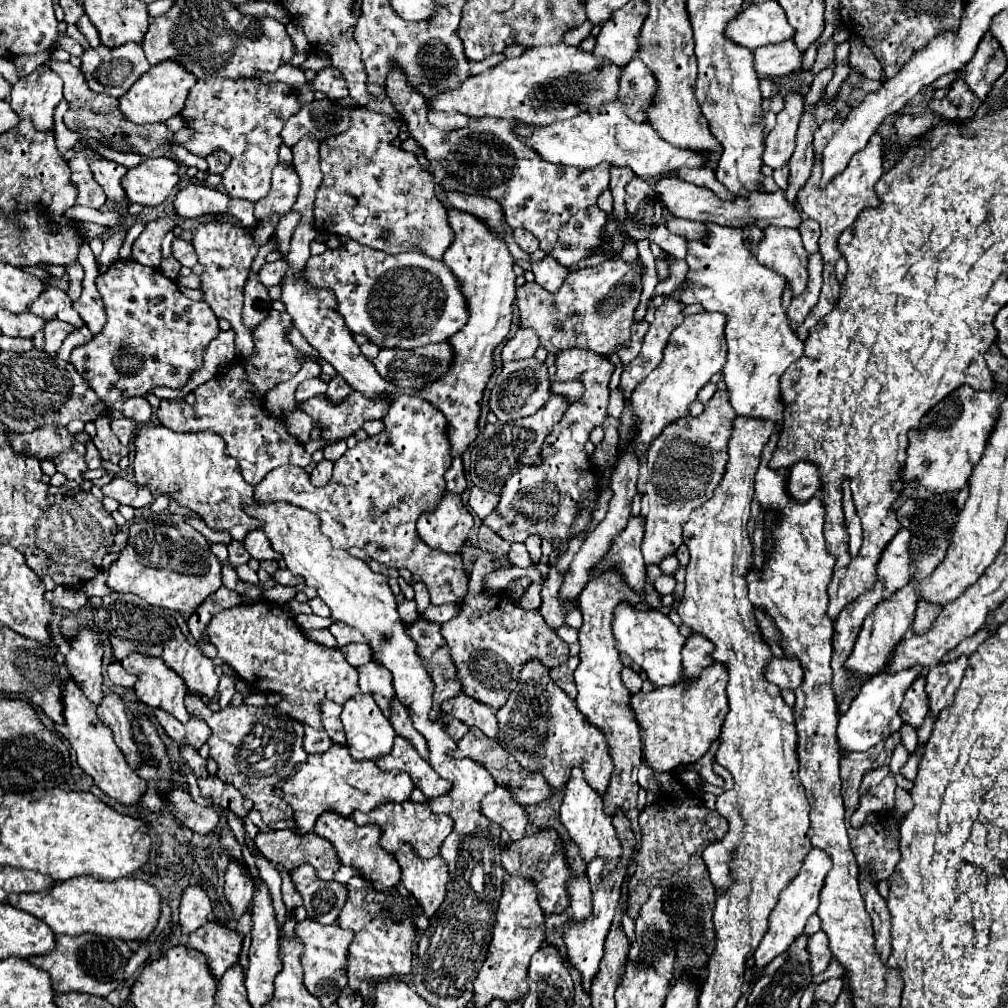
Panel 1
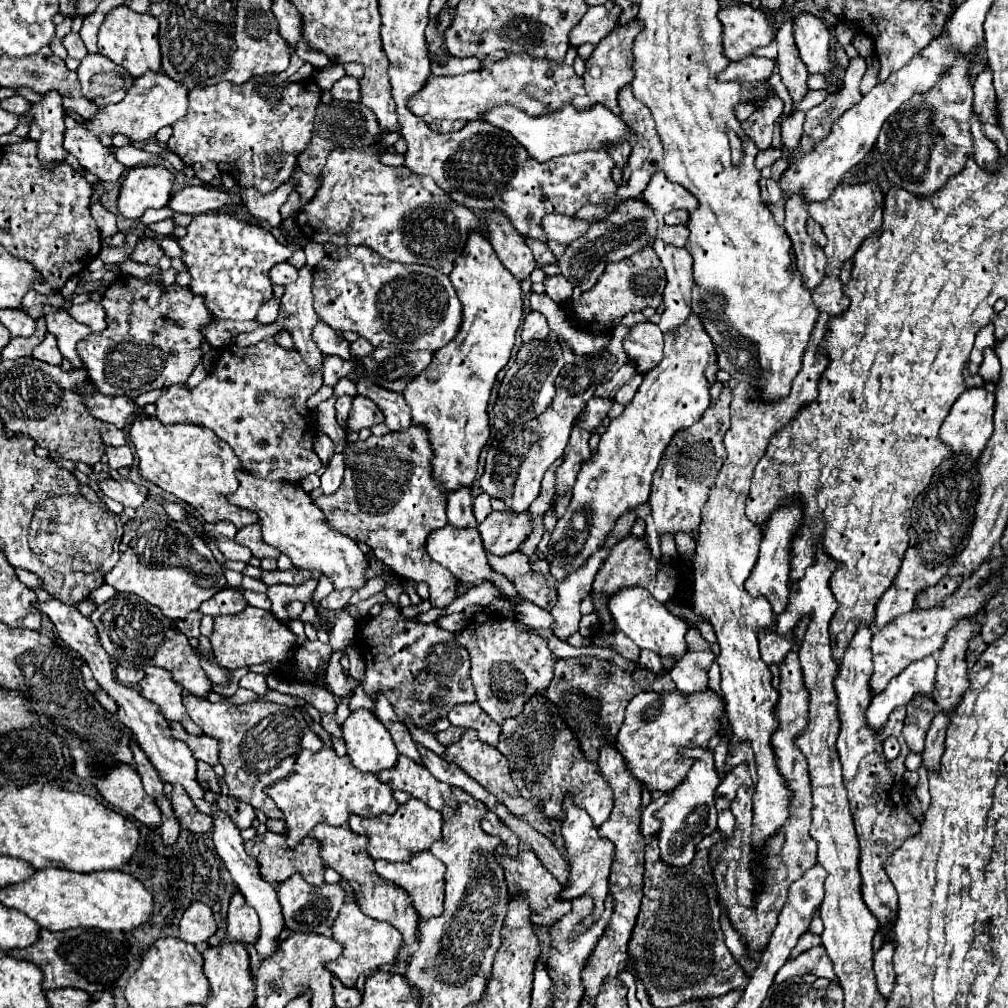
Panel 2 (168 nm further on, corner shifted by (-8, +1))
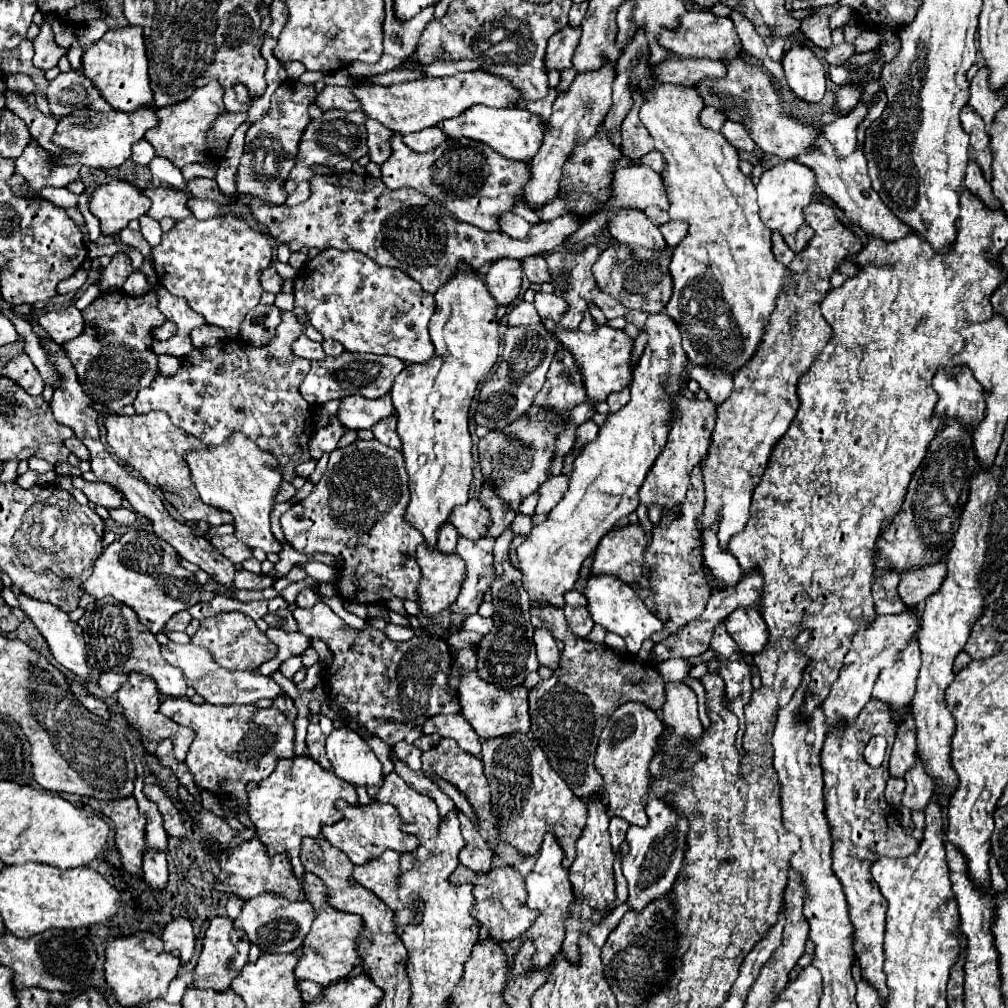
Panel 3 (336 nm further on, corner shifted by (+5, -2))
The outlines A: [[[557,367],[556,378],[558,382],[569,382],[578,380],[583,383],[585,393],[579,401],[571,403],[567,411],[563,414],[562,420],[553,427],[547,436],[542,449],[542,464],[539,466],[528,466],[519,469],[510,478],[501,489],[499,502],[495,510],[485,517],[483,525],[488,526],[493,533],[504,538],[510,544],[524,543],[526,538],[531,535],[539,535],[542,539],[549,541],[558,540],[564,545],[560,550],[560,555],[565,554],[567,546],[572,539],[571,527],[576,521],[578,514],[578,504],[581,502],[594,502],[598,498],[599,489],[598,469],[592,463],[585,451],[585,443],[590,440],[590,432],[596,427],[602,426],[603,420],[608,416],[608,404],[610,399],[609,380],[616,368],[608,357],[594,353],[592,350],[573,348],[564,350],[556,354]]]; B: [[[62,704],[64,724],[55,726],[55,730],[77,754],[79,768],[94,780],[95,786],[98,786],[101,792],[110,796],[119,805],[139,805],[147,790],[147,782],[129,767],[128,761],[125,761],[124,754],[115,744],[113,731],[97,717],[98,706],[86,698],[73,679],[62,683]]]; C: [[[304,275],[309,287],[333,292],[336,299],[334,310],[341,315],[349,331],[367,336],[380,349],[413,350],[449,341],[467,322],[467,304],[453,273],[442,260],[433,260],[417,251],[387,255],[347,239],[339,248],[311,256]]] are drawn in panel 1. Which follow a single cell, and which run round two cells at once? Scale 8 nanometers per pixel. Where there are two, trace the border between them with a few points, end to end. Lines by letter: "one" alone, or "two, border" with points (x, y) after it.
A: one
B: one
C: one

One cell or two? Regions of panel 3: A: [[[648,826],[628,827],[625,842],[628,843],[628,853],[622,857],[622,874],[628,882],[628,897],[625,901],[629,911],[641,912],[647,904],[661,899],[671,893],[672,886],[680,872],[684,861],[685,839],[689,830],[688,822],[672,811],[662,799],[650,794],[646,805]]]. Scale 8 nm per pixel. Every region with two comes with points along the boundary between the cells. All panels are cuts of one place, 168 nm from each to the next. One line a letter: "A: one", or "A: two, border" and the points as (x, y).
A: one

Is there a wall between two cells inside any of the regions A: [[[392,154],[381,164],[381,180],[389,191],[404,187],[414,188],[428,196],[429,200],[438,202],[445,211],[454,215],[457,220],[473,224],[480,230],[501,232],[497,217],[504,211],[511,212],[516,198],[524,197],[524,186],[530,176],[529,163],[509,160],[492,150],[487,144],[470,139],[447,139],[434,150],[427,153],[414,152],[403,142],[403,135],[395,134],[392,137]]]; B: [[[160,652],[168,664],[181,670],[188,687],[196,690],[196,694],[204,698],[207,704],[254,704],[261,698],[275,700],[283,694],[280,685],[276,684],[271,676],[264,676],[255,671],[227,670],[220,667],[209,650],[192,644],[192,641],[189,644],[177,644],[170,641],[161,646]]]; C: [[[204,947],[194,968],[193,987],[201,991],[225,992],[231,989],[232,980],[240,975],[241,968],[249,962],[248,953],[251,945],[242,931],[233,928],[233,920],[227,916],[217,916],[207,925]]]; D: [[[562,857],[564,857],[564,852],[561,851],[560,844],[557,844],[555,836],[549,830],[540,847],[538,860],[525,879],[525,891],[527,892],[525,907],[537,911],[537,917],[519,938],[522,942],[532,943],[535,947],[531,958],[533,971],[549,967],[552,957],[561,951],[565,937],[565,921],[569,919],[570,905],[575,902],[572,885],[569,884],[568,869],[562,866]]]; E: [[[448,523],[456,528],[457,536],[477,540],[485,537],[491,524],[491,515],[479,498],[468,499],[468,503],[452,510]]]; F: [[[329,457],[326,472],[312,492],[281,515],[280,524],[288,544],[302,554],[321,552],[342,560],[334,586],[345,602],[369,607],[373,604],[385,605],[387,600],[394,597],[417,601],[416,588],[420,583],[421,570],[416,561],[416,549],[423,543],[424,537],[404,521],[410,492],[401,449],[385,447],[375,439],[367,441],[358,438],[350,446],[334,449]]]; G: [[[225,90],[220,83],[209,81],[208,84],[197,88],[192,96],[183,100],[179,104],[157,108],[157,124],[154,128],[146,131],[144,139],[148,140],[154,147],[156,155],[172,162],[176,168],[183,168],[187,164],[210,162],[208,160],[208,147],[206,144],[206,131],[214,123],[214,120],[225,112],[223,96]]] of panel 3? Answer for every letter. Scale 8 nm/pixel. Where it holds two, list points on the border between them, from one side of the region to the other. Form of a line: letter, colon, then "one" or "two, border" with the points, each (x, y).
A: one
B: one
C: one
D: one
E: one
F: one
G: one

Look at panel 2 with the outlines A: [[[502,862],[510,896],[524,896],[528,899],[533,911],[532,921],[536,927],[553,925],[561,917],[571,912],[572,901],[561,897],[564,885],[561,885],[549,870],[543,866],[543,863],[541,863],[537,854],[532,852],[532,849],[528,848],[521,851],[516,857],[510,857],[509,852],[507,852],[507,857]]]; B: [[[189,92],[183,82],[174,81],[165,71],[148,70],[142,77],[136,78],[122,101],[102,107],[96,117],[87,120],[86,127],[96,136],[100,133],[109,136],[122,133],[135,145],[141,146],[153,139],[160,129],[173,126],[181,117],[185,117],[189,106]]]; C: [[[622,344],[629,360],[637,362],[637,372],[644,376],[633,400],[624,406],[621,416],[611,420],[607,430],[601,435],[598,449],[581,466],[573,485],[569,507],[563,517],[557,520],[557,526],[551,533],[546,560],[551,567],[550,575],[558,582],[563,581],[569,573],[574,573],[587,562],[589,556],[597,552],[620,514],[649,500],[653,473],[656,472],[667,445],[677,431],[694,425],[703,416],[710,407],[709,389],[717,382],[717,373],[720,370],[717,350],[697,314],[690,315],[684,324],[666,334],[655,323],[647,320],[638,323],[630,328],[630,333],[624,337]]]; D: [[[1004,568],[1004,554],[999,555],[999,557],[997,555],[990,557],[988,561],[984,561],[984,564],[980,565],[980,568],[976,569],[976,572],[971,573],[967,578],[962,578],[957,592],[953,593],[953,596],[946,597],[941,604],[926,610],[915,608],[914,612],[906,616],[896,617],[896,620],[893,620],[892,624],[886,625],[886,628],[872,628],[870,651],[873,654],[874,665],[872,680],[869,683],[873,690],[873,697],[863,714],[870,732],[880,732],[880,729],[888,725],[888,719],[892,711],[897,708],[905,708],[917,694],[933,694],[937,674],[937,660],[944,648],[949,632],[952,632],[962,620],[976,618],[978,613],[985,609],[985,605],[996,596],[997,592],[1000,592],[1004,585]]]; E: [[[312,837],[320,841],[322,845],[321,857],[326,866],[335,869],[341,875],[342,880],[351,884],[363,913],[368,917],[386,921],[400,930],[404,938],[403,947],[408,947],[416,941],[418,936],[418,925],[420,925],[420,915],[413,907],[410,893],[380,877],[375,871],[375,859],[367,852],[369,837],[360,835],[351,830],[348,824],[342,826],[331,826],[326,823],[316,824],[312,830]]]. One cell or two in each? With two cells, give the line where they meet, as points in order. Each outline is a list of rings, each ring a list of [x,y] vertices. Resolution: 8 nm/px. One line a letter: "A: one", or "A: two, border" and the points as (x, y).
A: one
B: one
C: two, border (664, 334), (663, 353), (660, 361), (643, 373)
D: two, border (936, 660), (929, 655), (918, 658), (897, 674), (883, 689), (873, 694)
E: one

